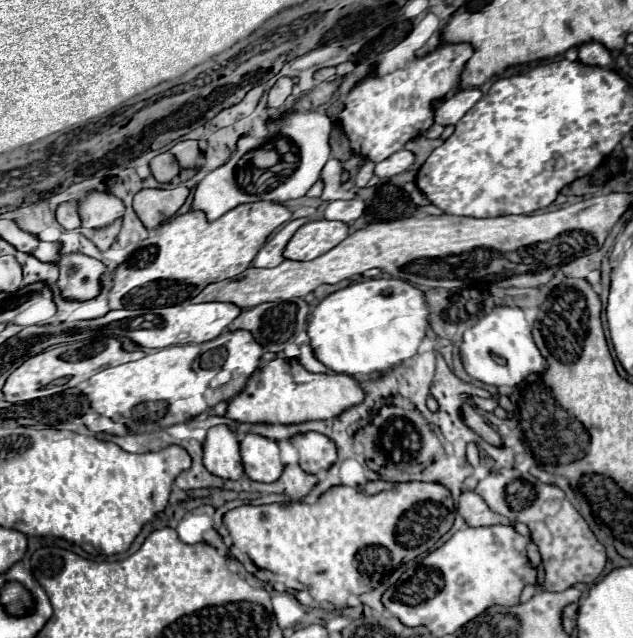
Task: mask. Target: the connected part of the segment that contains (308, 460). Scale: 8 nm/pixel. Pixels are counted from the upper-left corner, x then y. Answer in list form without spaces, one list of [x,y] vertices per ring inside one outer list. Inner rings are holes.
[[[298,433],[290,437],[290,443],[300,453],[300,467],[312,475],[326,471],[336,461],[336,445],[322,433]]]

